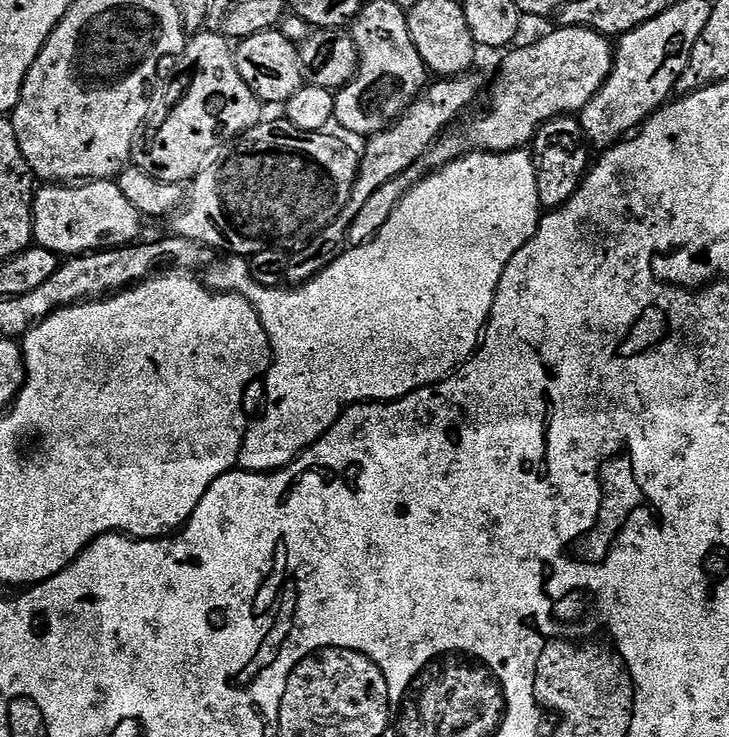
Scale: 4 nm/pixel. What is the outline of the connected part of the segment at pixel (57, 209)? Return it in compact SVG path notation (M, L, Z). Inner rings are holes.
M93 180L80 182L75 186L61 186L52 182L40 187L35 189L32 201L32 235L39 247L55 252L61 258L71 258L106 248L123 248L141 239L141 214L134 206L130 206L130 198L122 194L119 183L112 180Z

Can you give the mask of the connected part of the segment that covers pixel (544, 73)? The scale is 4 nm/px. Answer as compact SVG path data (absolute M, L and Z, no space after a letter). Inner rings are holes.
M557 27L555 31L517 52L507 53L509 56L500 64L496 85L493 83L490 88L492 101L488 104L488 112L474 117L473 120L464 120L459 126L444 132L417 161L415 167L406 169L404 173L375 190L367 199L366 206L350 222L347 239L349 245L359 246L374 239L393 210L400 205L400 199L412 189L413 184L422 179L422 174L444 168L459 156L473 150L515 152L523 149L531 145L532 137L536 135L541 124L553 120L555 116L579 114L585 108L610 74L614 55L613 41L595 28Z

